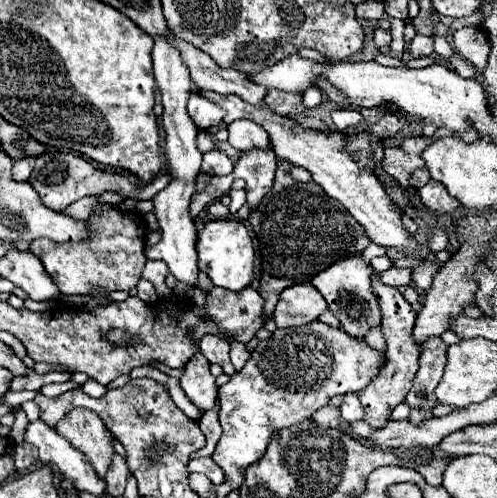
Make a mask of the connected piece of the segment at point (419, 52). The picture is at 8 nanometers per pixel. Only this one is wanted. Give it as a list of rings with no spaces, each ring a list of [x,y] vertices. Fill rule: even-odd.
[[[415,35],[415,39],[411,41],[411,55],[413,57],[429,57],[429,55],[433,55],[433,37]]]

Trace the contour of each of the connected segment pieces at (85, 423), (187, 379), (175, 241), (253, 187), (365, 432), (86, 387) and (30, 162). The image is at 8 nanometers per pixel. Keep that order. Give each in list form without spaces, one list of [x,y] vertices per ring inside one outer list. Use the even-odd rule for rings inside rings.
[[[75,407],[65,415],[57,427],[61,437],[65,437],[75,449],[79,449],[91,467],[97,471],[97,475],[105,477],[105,471],[111,463],[113,445],[109,439],[109,431],[105,423],[89,409]]]
[[[197,353],[189,363],[183,365],[181,375],[181,389],[185,395],[203,411],[211,409],[217,399],[217,387],[215,377],[209,373],[209,361]]]
[[[155,39],[153,47],[153,73],[157,87],[163,93],[163,129],[165,129],[165,171],[173,177],[171,183],[161,189],[153,197],[155,205],[155,217],[159,221],[159,227],[163,231],[163,237],[157,245],[145,251],[147,259],[163,259],[169,265],[169,271],[179,279],[189,285],[197,285],[197,251],[195,251],[195,241],[197,241],[197,229],[195,223],[189,217],[189,203],[191,195],[197,189],[197,177],[201,169],[201,153],[197,151],[195,137],[197,137],[197,127],[187,115],[187,99],[191,95],[193,81],[189,77],[187,67],[181,61],[179,51],[169,43],[169,39]]]
[[[271,149],[269,151],[247,151],[241,155],[239,163],[235,165],[233,175],[245,179],[247,205],[251,209],[257,209],[263,197],[271,191],[275,169],[277,169],[277,161]]]
[[[353,421],[353,423],[349,423],[349,431],[353,437],[369,437],[373,429],[365,421]]]
[[[89,379],[87,383],[83,383],[81,389],[83,389],[87,395],[91,395],[91,397],[105,397],[107,391],[109,391],[105,385],[101,385],[101,383],[93,381],[93,379]]]
[[[25,157],[21,161],[17,161],[11,169],[11,175],[13,175],[13,181],[29,181],[29,175],[33,171],[33,165],[35,165],[35,157]]]

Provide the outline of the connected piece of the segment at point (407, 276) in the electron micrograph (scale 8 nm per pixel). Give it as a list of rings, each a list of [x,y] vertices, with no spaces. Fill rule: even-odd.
[[[391,267],[391,269],[387,269],[387,271],[381,273],[381,281],[385,281],[387,285],[393,285],[393,287],[411,285],[411,283],[413,283],[413,271],[411,271],[411,269]]]

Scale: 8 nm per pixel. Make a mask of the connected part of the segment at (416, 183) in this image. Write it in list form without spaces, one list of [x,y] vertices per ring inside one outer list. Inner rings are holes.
[[[421,167],[421,169],[417,169],[417,171],[411,173],[411,185],[415,189],[421,189],[427,181],[429,181],[429,169],[427,167]]]

